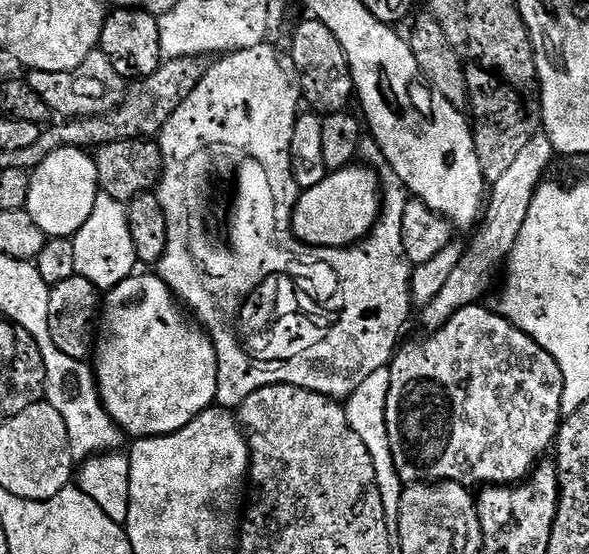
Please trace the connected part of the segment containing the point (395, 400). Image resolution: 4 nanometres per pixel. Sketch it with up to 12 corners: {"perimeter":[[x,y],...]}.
{"perimeter":[[483,305],[388,366],[406,485],[521,483],[564,373]]}

